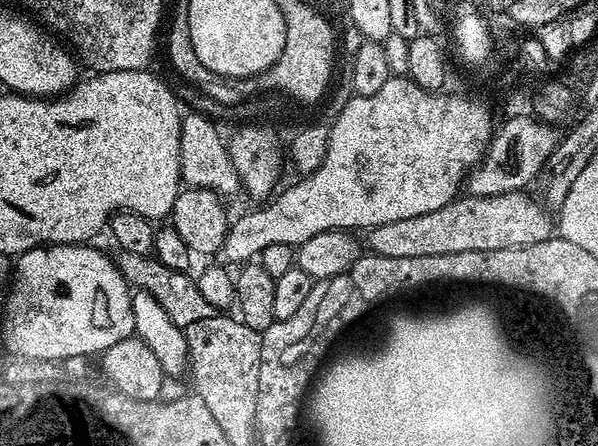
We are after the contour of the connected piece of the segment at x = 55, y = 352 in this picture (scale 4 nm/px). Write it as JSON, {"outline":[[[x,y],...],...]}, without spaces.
{"outline":[[[45,244],[42,248],[35,248],[24,252],[14,264],[14,275],[11,277],[12,289],[8,292],[8,301],[4,304],[4,344],[9,348],[11,355],[19,359],[44,359],[65,362],[71,356],[92,356],[102,354],[114,342],[125,340],[135,333],[134,310],[132,309],[132,295],[130,285],[124,280],[124,275],[116,267],[115,259],[111,255],[92,248],[88,244]]]}

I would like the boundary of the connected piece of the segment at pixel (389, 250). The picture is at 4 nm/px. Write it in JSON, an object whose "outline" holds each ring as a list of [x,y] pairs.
{"outline":[[[518,191],[512,193],[498,194],[496,197],[480,197],[471,194],[461,195],[459,198],[452,200],[442,210],[430,210],[430,214],[418,214],[418,218],[402,218],[402,222],[386,222],[386,226],[374,226],[363,233],[363,243],[368,243],[367,251],[373,256],[385,256],[386,258],[422,258],[423,256],[441,256],[442,254],[462,254],[463,252],[493,252],[503,248],[525,248],[531,244],[537,244],[543,240],[553,239],[554,220],[550,215],[549,209],[535,195],[527,196],[527,191]]]}

